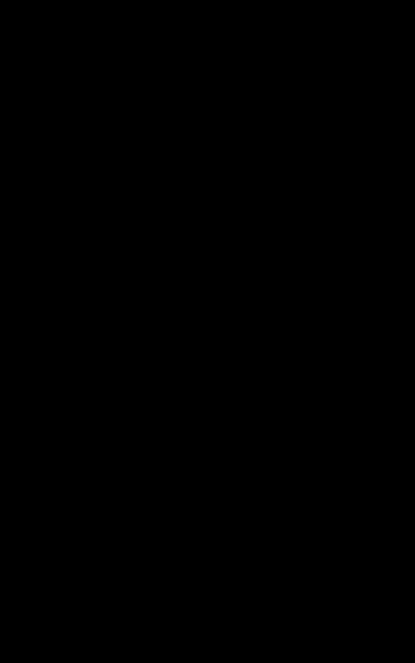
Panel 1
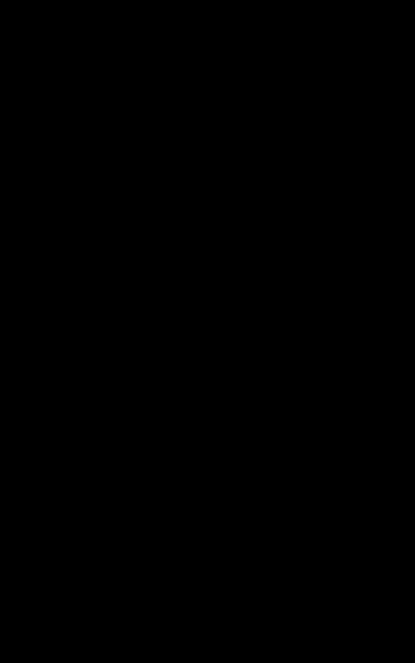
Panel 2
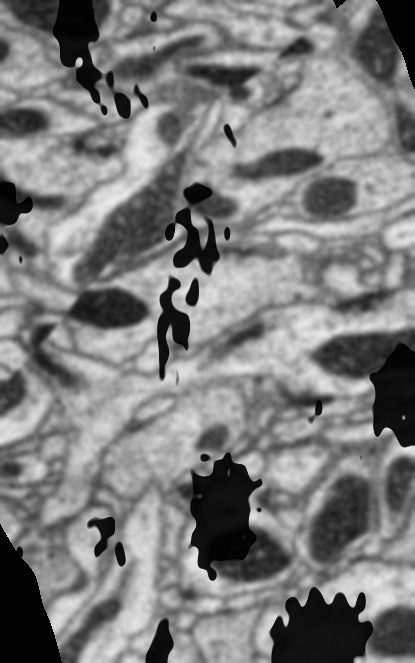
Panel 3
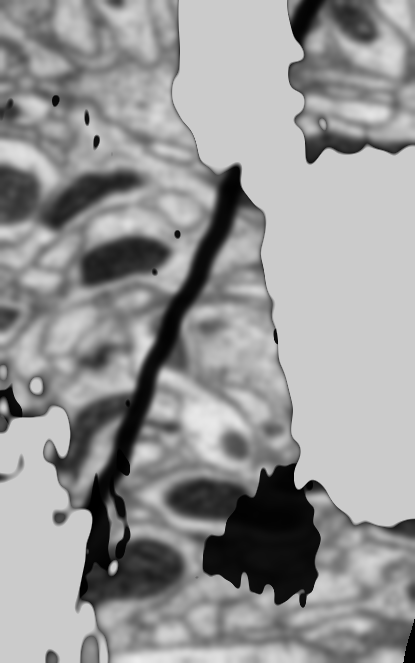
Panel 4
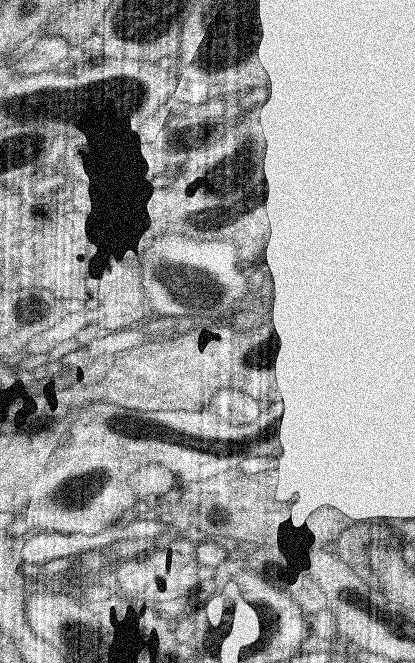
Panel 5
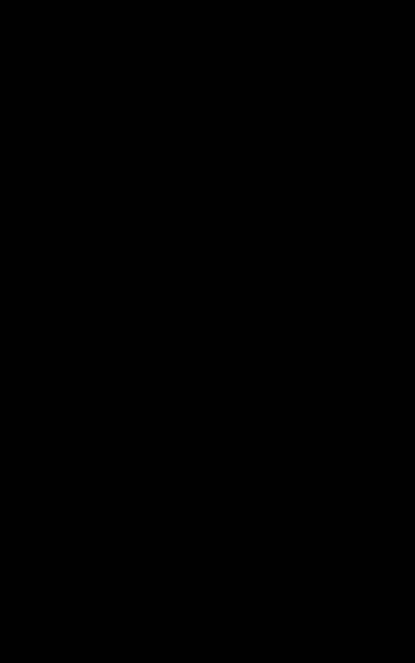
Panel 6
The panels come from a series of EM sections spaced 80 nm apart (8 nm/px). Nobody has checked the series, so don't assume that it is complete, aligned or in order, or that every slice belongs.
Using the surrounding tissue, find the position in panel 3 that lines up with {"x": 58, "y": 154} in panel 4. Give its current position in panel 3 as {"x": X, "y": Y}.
{"x": 52, "y": 420}

